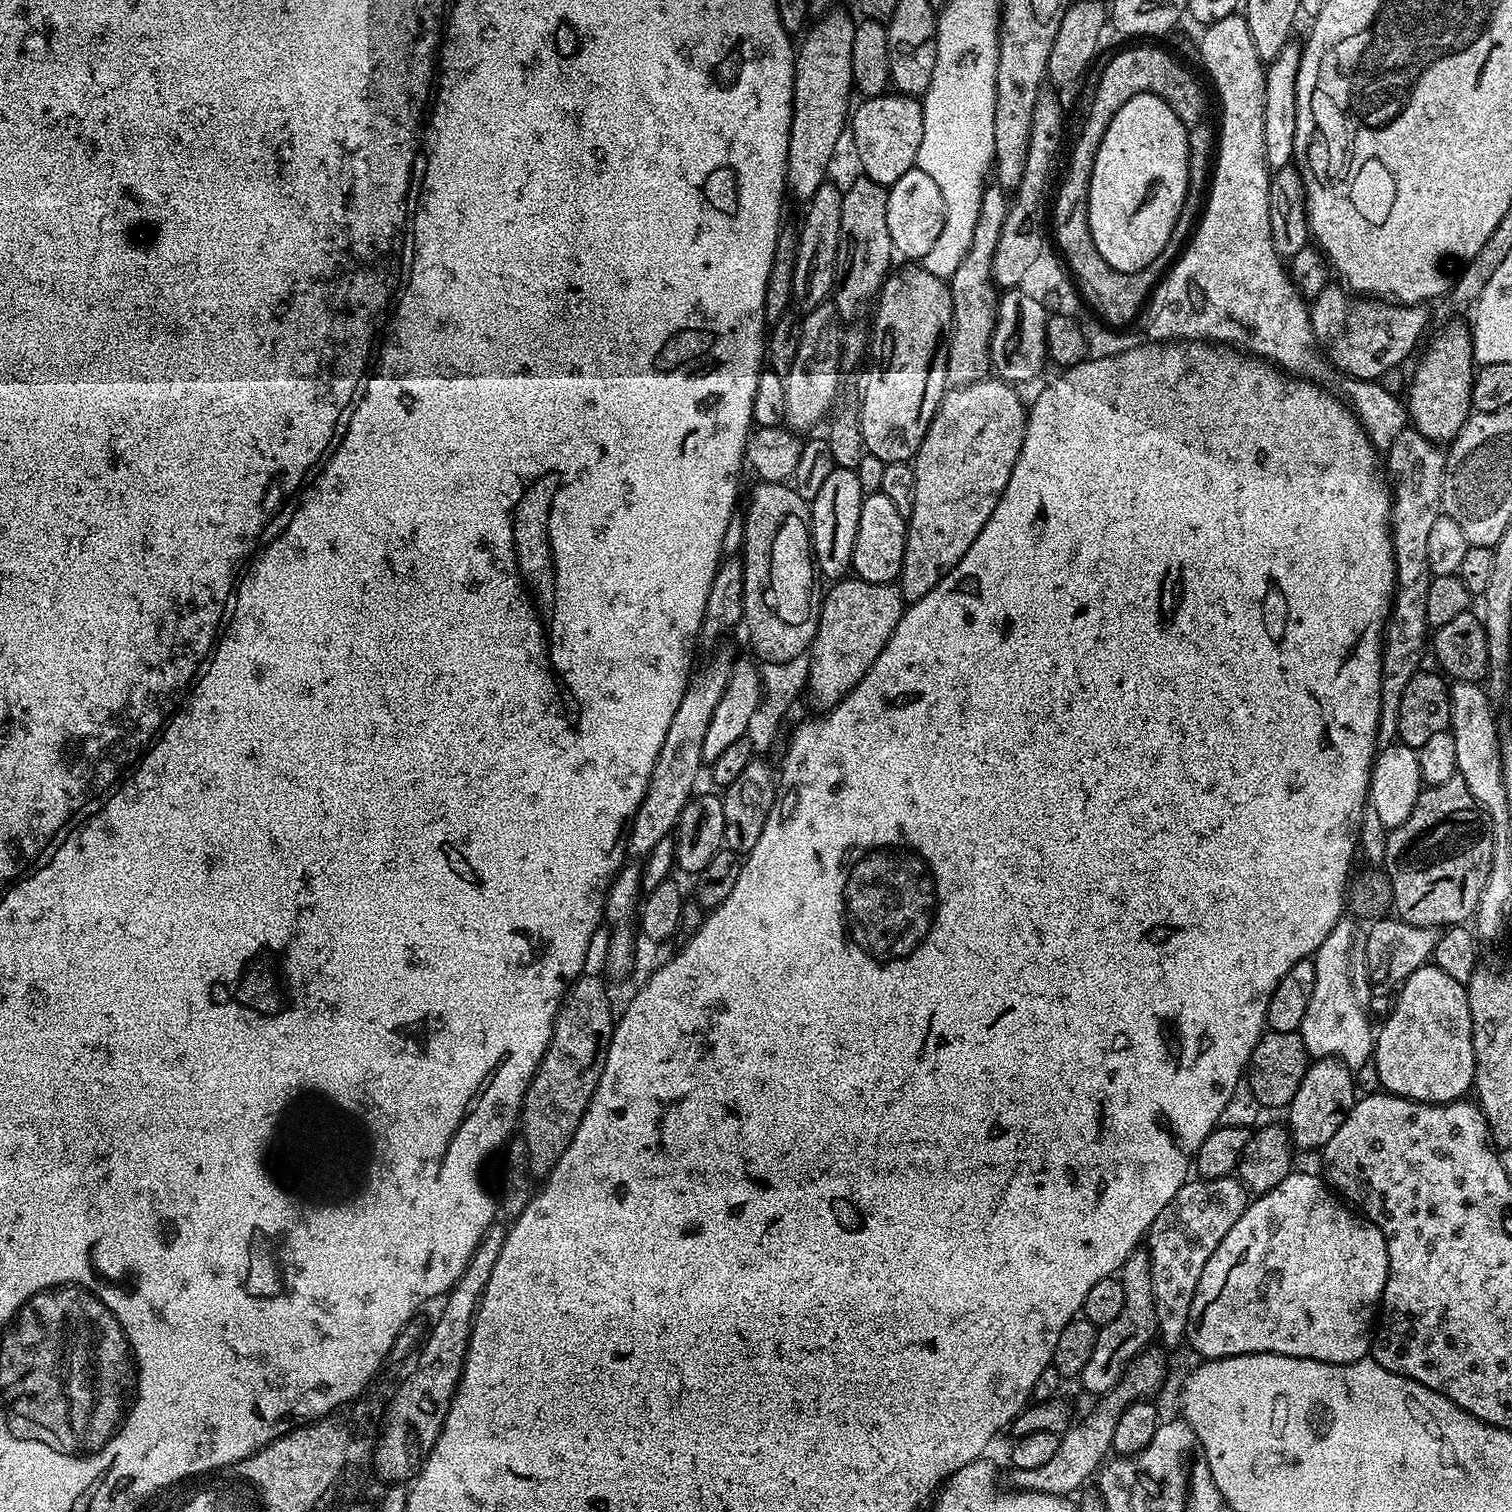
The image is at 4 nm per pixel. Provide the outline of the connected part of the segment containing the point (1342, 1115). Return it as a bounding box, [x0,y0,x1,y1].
[1286,1056,1358,1149]

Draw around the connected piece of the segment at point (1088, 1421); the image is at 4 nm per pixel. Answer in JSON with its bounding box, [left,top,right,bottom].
[1008,1346,1168,1497]

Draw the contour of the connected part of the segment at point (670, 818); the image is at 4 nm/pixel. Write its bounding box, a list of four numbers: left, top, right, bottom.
[626,652,734,856]

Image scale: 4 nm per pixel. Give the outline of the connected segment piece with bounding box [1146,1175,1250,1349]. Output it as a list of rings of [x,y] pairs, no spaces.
[[[1235,1175],[1213,1180],[1192,1178],[1181,1186],[1164,1212],[1158,1214],[1149,1226],[1146,1251],[1150,1258],[1150,1282],[1154,1282],[1156,1330],[1158,1340],[1161,1340],[1159,1343],[1165,1349],[1185,1343],[1188,1315],[1194,1302],[1194,1290],[1198,1288],[1198,1278],[1202,1278],[1210,1254],[1218,1250],[1222,1238],[1230,1234],[1230,1226],[1238,1222],[1249,1203],[1249,1193]]]

